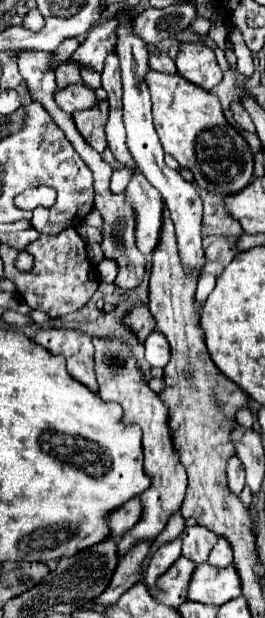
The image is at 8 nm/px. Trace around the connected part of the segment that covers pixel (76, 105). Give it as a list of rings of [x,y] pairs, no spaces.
[[[75,84],[75,86],[67,86],[63,90],[57,90],[55,98],[57,98],[59,108],[67,114],[73,114],[75,110],[89,110],[97,104],[95,92],[83,84]]]

